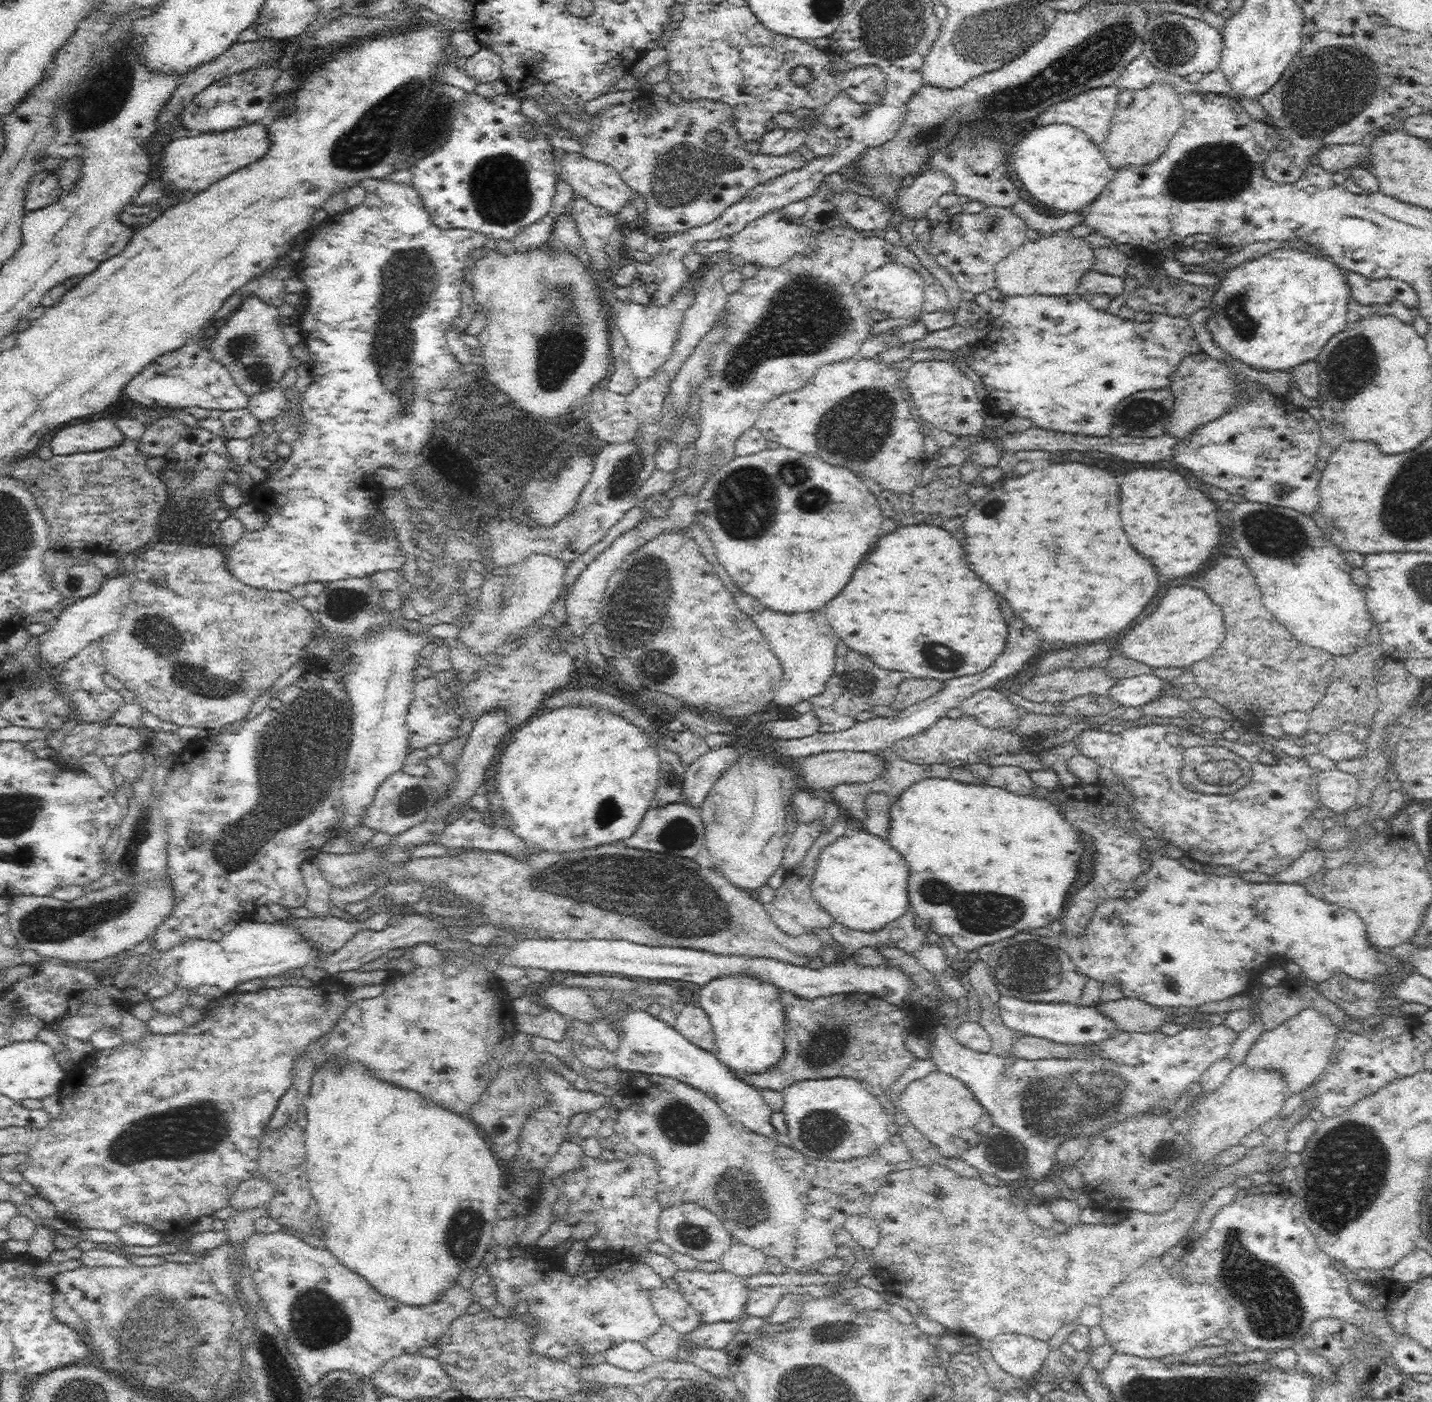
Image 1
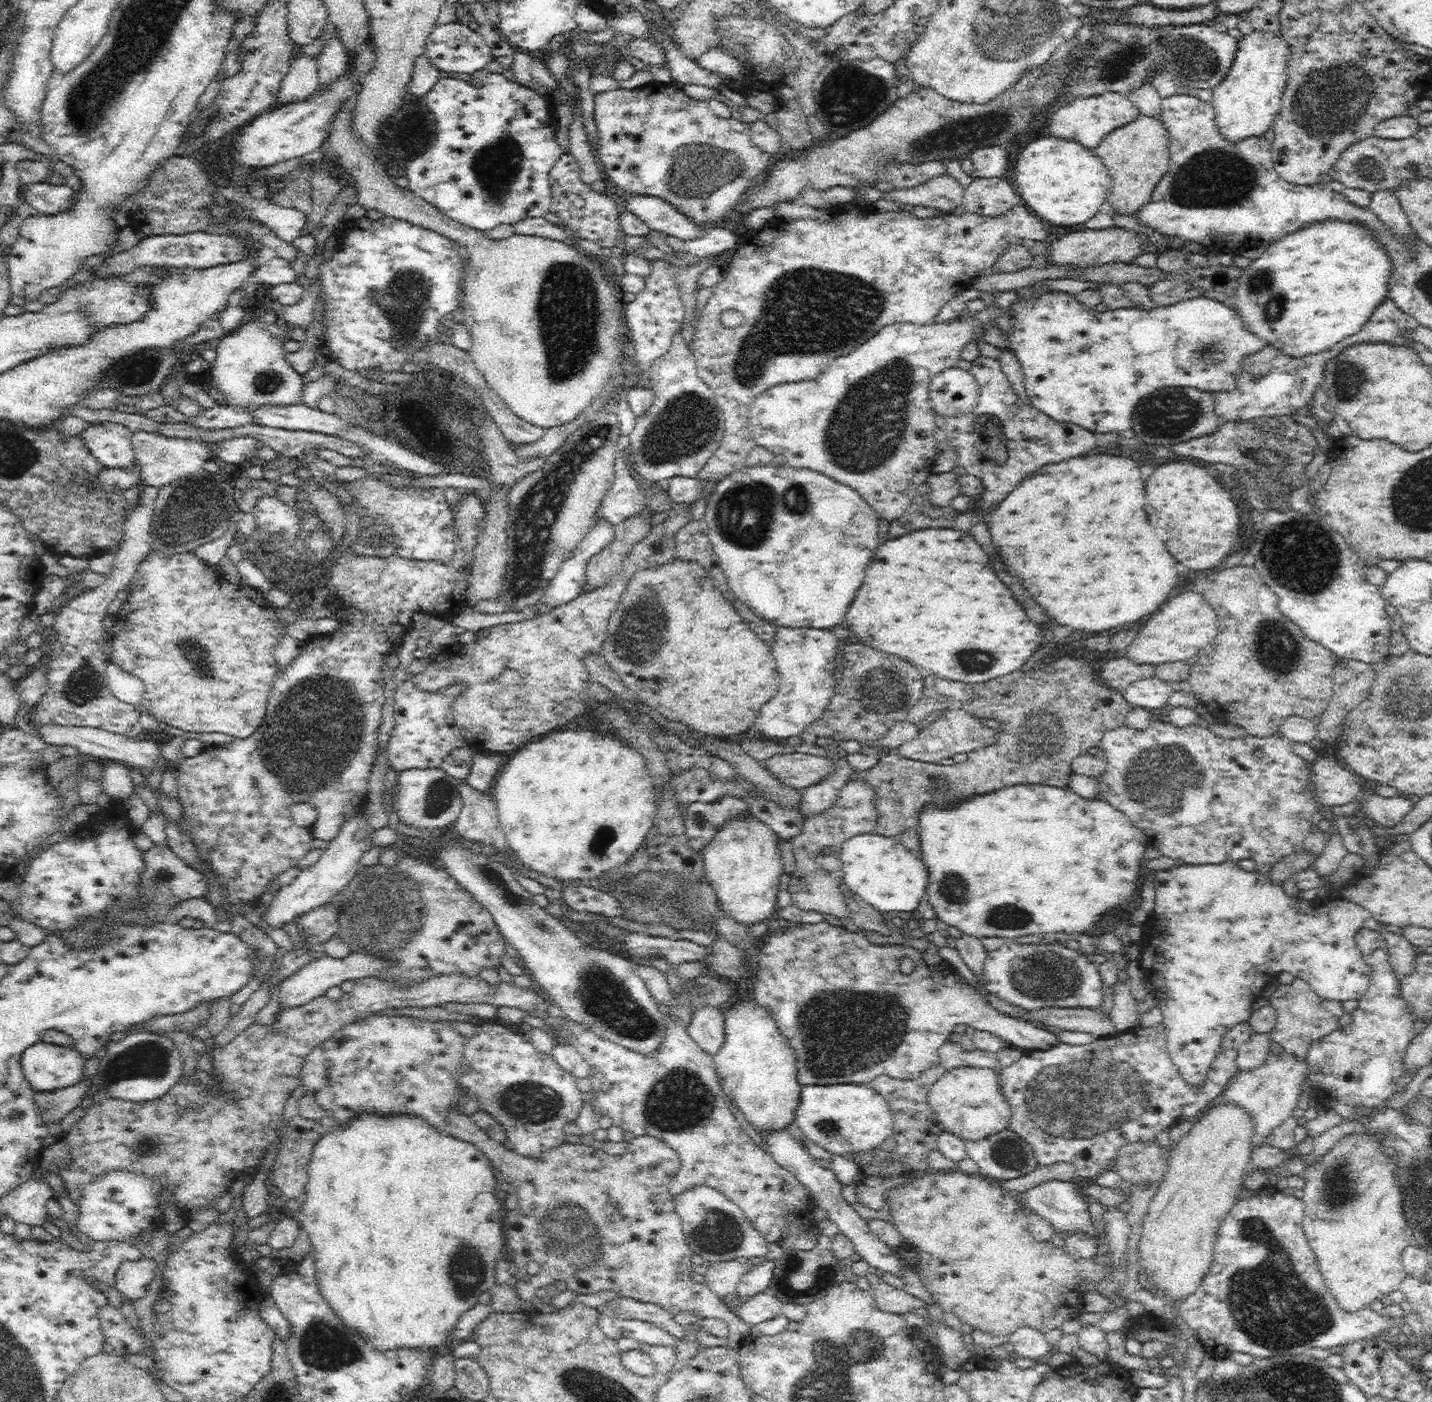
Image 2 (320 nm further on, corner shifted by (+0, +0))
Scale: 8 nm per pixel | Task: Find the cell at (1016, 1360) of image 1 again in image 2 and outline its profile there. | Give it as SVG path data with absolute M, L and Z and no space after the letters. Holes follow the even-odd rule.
M1019 1328L1009 1338L1009 1342L1014 1346L1012 1357L1026 1358L1038 1363L1046 1361L1054 1352L1054 1347L1048 1343L1046 1335L1035 1328Z

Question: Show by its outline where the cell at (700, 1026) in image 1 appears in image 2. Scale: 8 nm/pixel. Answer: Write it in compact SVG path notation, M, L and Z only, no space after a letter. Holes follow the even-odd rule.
M699 1007L690 1016L686 1032L692 1042L711 1056L717 1054L724 1040L723 1014L720 1007Z

